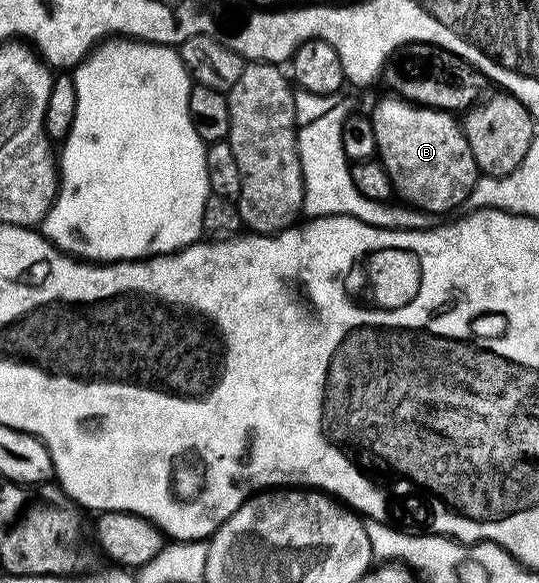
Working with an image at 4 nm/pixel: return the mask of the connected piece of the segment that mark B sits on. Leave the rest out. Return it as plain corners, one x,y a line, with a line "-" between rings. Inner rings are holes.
397,95
389,96
375,107
369,119
376,131
377,160
388,171
395,194
402,196
407,206
421,209
423,213
443,215
457,205
465,206
480,174
459,118
442,109
425,109

